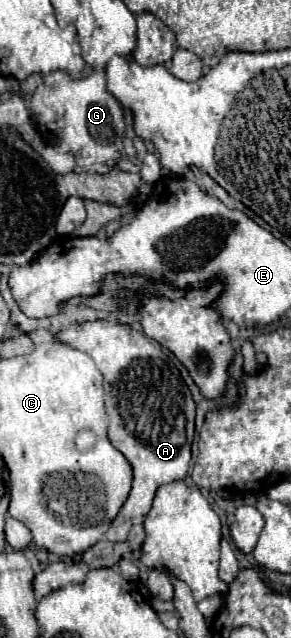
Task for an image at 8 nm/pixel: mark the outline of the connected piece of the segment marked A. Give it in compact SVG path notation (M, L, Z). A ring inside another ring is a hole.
M96 320L62 328L56 334L60 344L72 346L88 354L104 378L104 406L108 414L108 440L122 452L132 468L132 488L118 516L112 520L106 538L112 542L124 540L132 520L150 510L156 488L182 480L190 466L188 418L194 402L190 390L162 346L142 332L118 320Z

